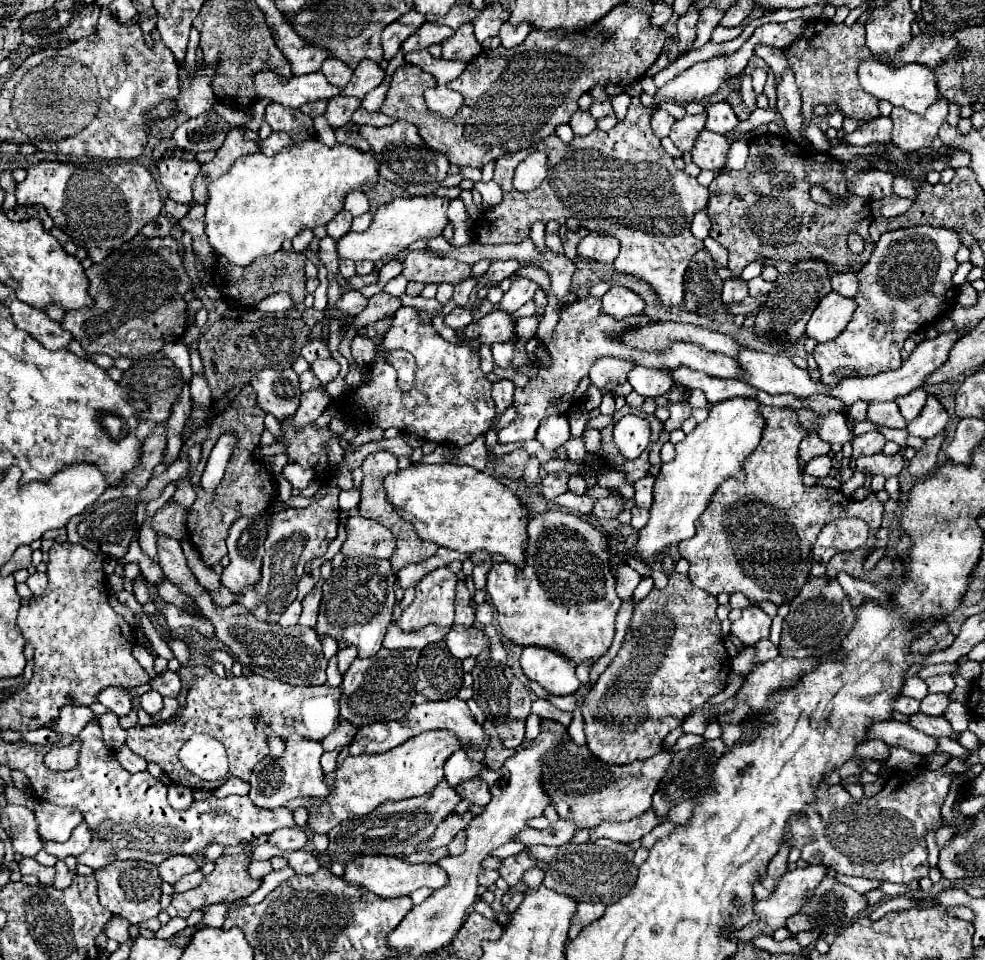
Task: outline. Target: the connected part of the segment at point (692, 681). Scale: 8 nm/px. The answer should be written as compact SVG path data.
M676 572L668 574L668 586L664 590L652 588L652 592L634 606L622 648L610 666L600 674L580 708L586 742L596 758L612 764L628 764L658 754L668 732L682 726L684 718L726 688L730 656L720 632L720 620L716 618L716 606L716 596L692 586L688 576Z

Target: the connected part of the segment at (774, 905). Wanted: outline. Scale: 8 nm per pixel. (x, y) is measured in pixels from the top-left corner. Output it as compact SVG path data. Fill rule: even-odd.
M806 866L804 870L800 870L800 868L796 868L796 870L792 870L792 872L786 872L782 878L780 878L780 884L778 884L778 888L770 894L770 898L768 900L756 900L754 902L754 912L758 914L758 920L754 922L754 924L748 924L748 926L744 926L744 928L740 928L740 930L734 930L734 932L726 932L730 938L738 938L738 940L742 940L742 942L750 942L754 936L758 936L758 934L768 934L768 936L772 936L778 928L782 928L782 926L786 926L786 922L788 922L788 918L792 918L792 916L796 916L802 908L804 908L804 904L808 902L808 898L810 898L810 892L822 882L822 878L828 874L828 868L826 866Z

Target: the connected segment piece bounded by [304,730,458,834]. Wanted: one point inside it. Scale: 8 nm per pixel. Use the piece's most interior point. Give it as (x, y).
(362, 783)

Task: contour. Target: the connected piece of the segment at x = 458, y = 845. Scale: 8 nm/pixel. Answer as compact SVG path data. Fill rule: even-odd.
M464 832L456 834L454 840L448 844L448 854L450 854L450 856L462 854L462 852L464 852L464 842L466 842L466 834L464 834Z

